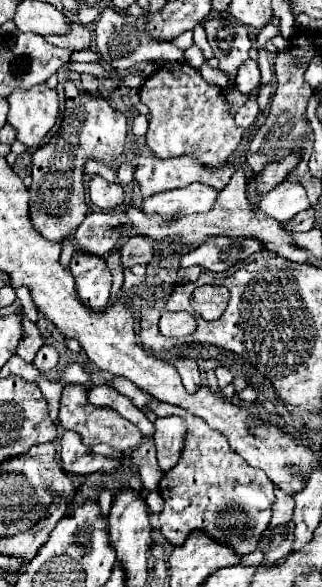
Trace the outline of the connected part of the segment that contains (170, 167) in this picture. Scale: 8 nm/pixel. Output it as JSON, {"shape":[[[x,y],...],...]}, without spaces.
{"shape":[[[133,152],[135,162],[135,180],[141,188],[143,198],[153,196],[157,192],[183,188],[191,182],[203,182],[209,186],[215,186],[217,190],[223,190],[233,174],[233,168],[221,166],[217,170],[209,170],[207,166],[201,166],[191,156],[183,158],[141,158],[137,152]]]}

